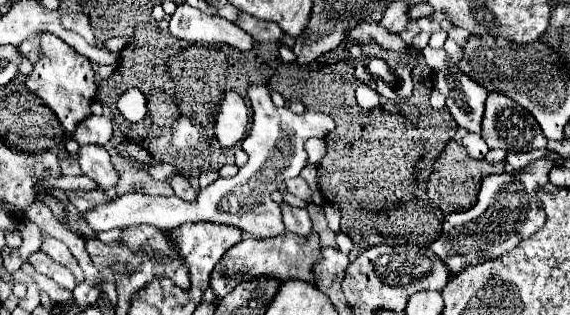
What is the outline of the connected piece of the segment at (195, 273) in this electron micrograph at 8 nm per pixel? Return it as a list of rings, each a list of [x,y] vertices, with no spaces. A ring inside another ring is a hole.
[[[185,224],[181,228],[175,228],[175,230],[169,230],[167,236],[171,238],[171,242],[175,244],[177,248],[177,254],[181,258],[181,262],[185,264],[187,272],[189,272],[189,278],[191,282],[197,280],[199,288],[209,286],[209,274],[211,270],[215,268],[215,264],[221,260],[221,256],[233,248],[235,244],[239,244],[241,240],[241,232],[237,232],[237,228],[229,228],[229,226],[223,226],[223,224]]]

